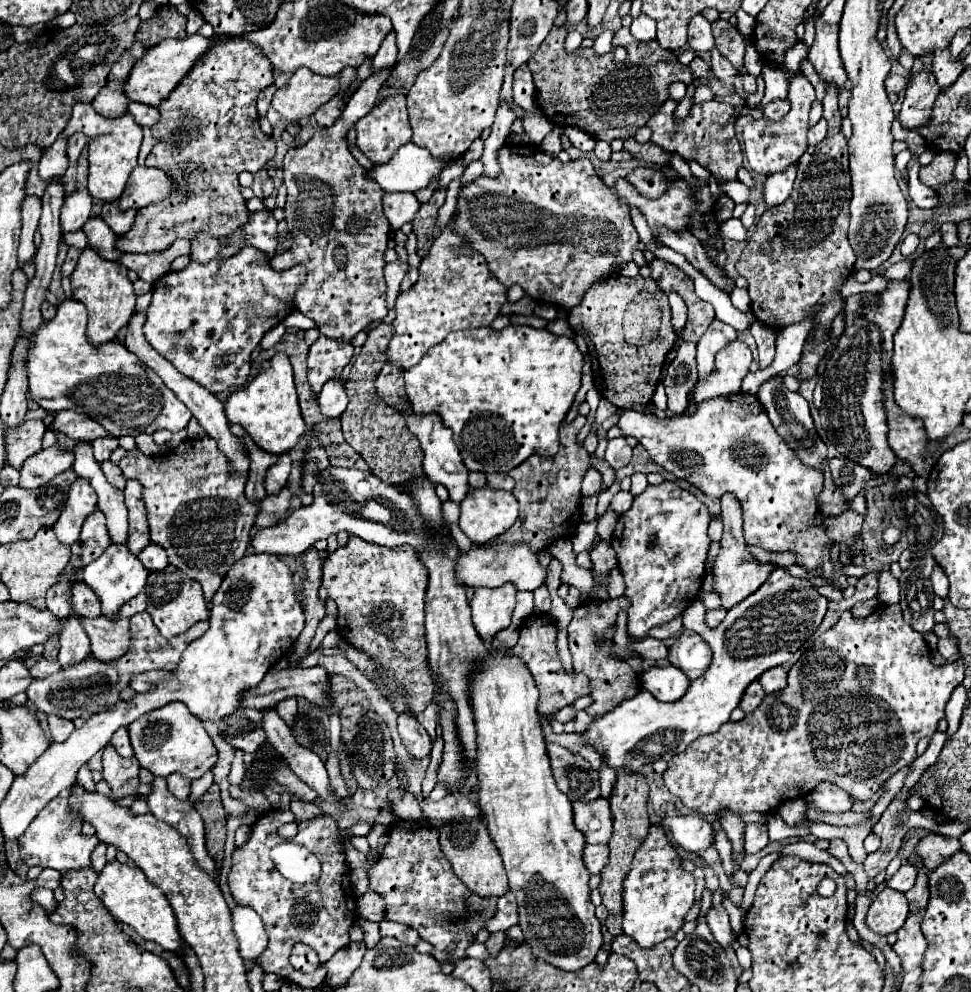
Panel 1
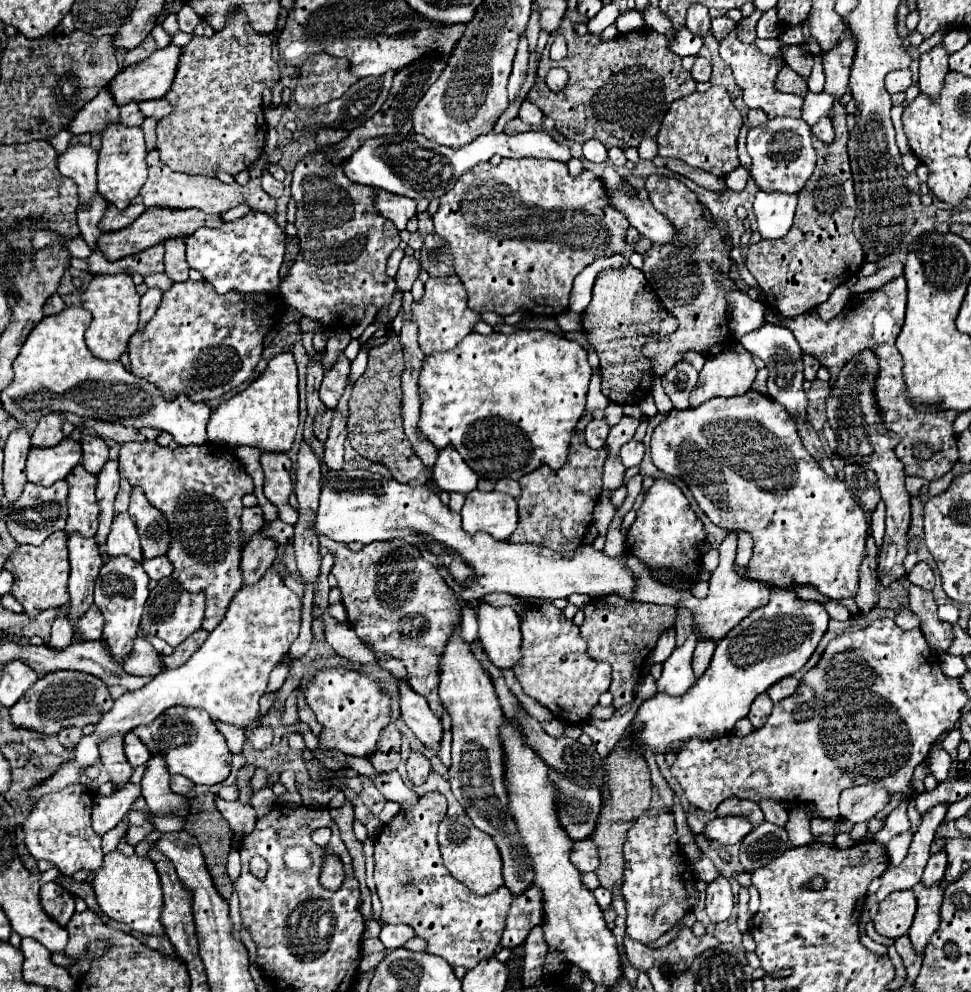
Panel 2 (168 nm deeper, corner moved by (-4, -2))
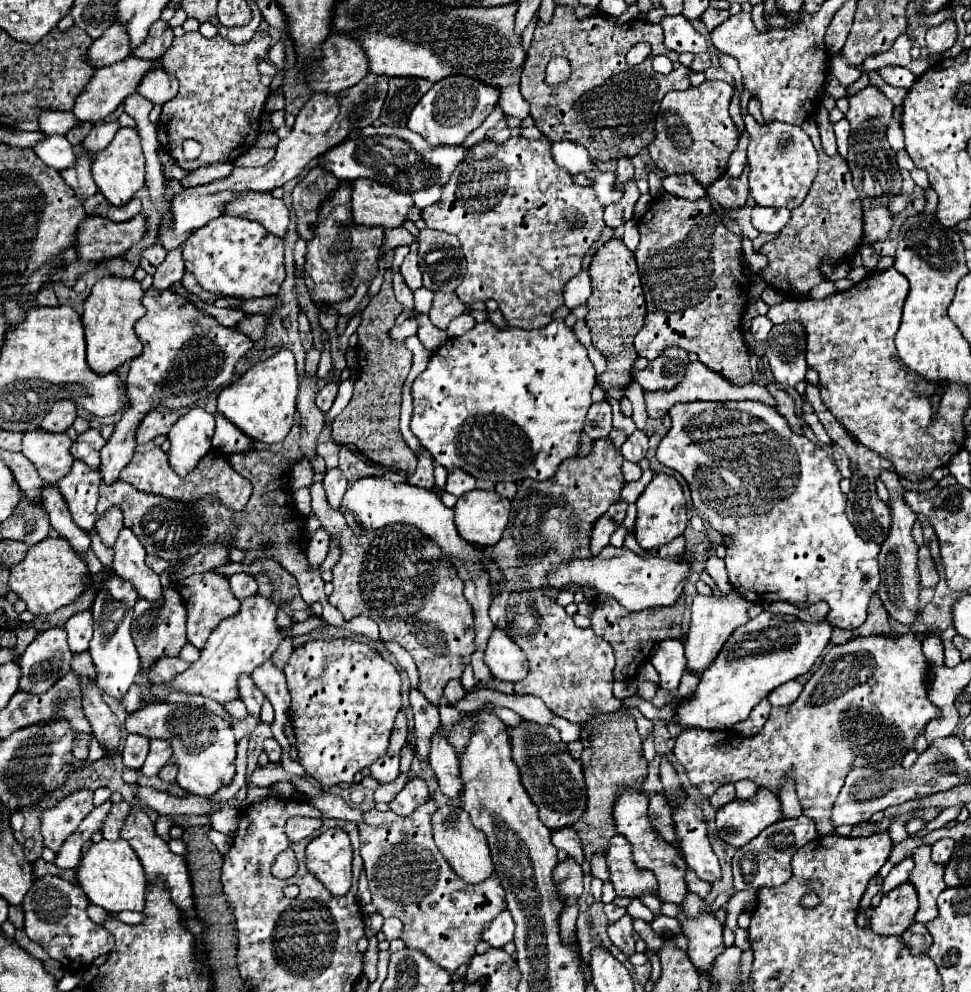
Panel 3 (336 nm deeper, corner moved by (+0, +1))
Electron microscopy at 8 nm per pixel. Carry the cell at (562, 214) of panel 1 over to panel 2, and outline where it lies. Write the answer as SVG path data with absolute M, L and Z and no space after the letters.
M502 158L502 162L498 166L492 166L490 162L478 164L476 168L468 170L464 176L460 176L460 180L454 184L452 190L448 190L442 198L440 198L440 208L434 214L434 228L436 234L448 244L450 248L450 256L456 268L456 274L460 276L460 280L464 282L464 288L468 292L468 304L472 310L476 312L496 312L496 314L512 314L518 308L526 308L532 314L540 314L540 316L558 316L562 310L568 308L568 298L570 298L570 290L572 290L572 282L574 278L594 260L598 258L606 258L606 252L616 252L620 254L626 246L626 234L628 234L628 218L616 210L612 206L612 202L608 200L608 194L600 182L600 178L592 172L592 170L582 170L578 176L570 176L568 168L564 162L558 160L538 160L538 158Z

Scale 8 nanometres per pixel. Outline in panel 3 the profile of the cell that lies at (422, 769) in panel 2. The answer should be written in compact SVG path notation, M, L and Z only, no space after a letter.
M414 777L414 779L408 781L408 785L396 795L396 801L390 803L390 809L392 809L396 815L408 817L418 805L426 803L428 799L430 799L430 793L428 793L426 783L424 783L420 777Z

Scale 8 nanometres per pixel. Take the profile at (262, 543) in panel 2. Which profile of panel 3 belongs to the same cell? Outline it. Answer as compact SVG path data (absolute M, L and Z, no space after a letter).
M240 573L240 575L230 577L230 589L240 601L244 601L246 597L250 597L250 595L254 595L258 591L258 583L254 581L254 577Z

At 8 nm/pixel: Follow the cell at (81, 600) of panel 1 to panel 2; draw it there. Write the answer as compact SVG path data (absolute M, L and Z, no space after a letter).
M92 604L88 608L88 612L84 614L84 618L80 620L78 632L80 632L80 636L84 636L84 640L100 640L102 628L104 628L104 618L100 616L100 610Z

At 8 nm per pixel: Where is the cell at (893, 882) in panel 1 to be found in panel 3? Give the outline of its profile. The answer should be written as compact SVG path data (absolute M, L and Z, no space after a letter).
M904 859L904 861L900 861L900 863L898 863L898 865L884 877L882 893L888 893L888 891L892 891L894 887L906 883L910 871L912 871L912 859Z

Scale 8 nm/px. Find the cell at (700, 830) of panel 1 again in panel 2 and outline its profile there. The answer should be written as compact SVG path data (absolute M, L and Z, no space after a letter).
M740 816L738 818L714 818L704 826L702 836L728 846L728 844L740 842L750 830L752 826L748 826L748 820Z

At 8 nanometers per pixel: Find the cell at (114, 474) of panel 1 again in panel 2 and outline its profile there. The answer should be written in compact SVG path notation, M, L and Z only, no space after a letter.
M122 478L122 480L120 480L120 490L118 490L118 494L116 494L116 504L114 504L116 512L128 510L128 498L130 498L130 492L132 492L130 482Z

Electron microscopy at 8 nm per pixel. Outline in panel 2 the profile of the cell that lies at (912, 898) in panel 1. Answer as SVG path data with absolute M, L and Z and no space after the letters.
M938 852L938 854L932 854L926 868L924 868L924 874L922 874L922 884L924 886L934 886L938 882L942 882L944 878L944 870L946 870L946 856L944 852Z

